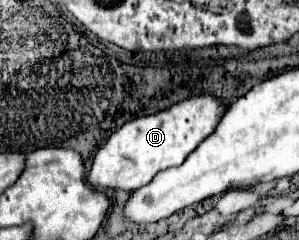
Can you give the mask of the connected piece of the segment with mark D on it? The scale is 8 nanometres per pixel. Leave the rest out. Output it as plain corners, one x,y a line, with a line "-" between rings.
200,95
180,101
166,111
128,121
118,131
114,131
108,141
98,149
92,169
88,173
88,183
96,189
110,187
136,191
138,187
148,185
156,173
180,165
216,129
220,117
220,99

